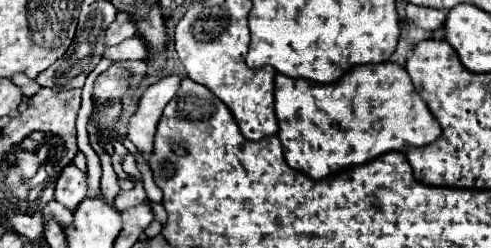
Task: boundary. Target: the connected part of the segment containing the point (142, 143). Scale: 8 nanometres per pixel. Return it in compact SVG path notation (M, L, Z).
M165 76L159 82L151 84L143 96L135 104L135 112L129 118L127 124L127 136L137 146L137 150L147 156L151 156L153 148L153 136L155 136L155 124L159 122L159 116L165 108L165 104L175 96L181 76Z

